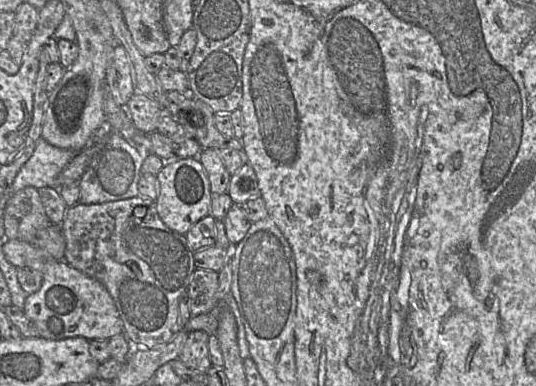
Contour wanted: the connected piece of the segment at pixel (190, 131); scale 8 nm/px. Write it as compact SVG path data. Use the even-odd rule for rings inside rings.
M195 97L195 101L185 101L181 104L181 110L199 110L202 113L204 122L201 127L194 127L189 124L187 118L185 118L181 111L174 118L181 128L181 133L196 140L202 149L213 148L221 150L230 148L243 151L241 140L236 137L225 137L217 130L214 124L215 114L197 97Z

